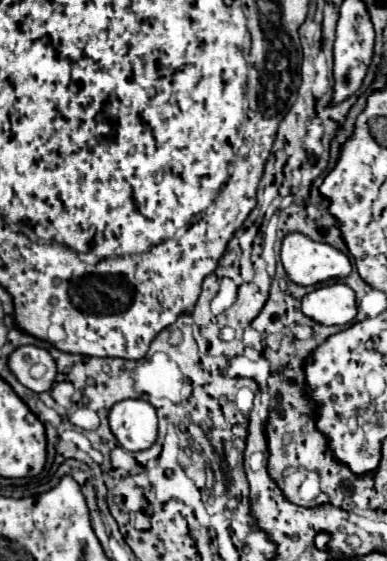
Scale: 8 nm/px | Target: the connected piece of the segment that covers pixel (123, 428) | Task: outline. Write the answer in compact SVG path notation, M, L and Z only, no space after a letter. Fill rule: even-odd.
M122 400L110 410L110 428L118 442L130 450L146 450L158 438L158 416L146 400Z

